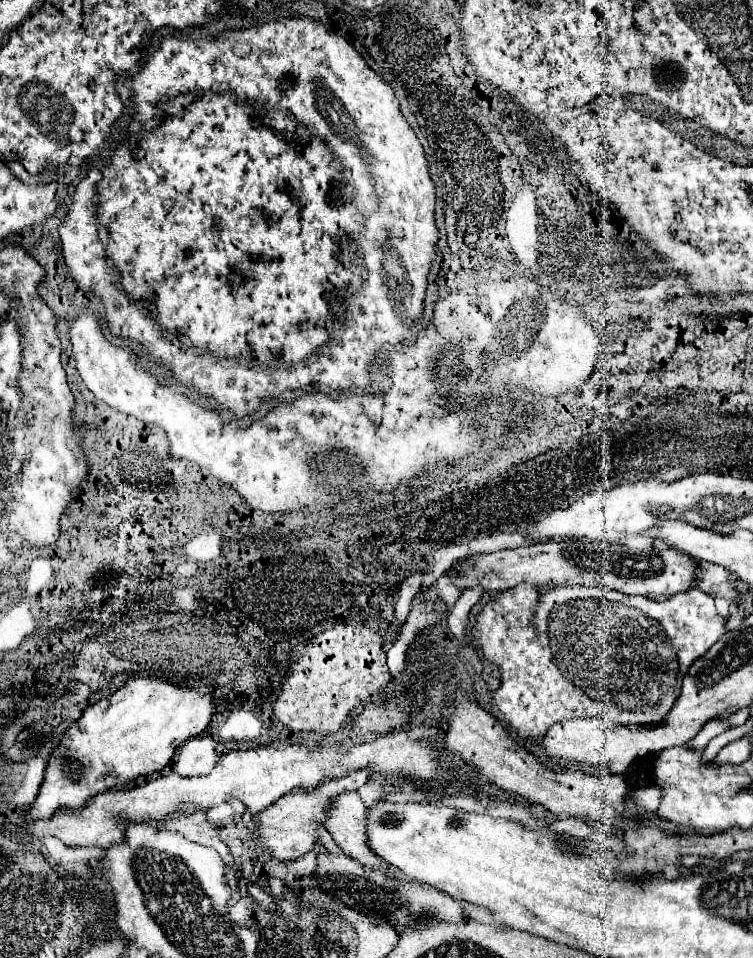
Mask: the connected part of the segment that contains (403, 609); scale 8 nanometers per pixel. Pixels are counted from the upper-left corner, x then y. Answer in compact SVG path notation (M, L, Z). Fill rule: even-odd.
M417 570L403 579L395 603L394 623L405 622L416 594L421 590L423 573Z

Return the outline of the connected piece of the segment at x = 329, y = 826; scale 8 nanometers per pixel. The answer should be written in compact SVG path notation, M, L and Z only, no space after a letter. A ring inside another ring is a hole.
M342 791L330 797L322 825L346 855L358 859L364 867L386 871L388 865L384 865L366 845L364 813L366 807L356 791Z

